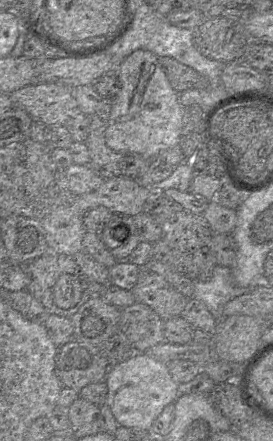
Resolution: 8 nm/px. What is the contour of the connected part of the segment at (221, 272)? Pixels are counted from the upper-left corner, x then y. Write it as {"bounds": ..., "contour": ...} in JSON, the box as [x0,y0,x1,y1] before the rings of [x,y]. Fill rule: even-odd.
{"bounds":[191,264,251,321],"contour":[[[217,264],[211,280],[194,282],[194,292],[191,298],[204,302],[214,318],[220,321],[224,318],[224,306],[249,289],[251,288],[242,288],[236,284],[231,267]]]}

